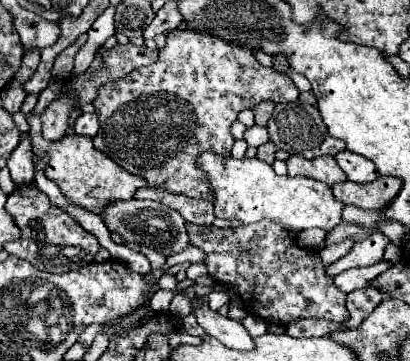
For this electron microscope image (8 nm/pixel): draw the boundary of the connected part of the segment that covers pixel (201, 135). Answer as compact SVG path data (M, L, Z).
M190 28L172 30L154 64L138 68L126 78L108 82L98 90L94 108L100 118L100 130L92 140L100 152L112 158L126 172L146 178L148 186L160 186L172 194L210 200L210 186L206 186L206 176L194 166L194 158L202 152L216 152L228 158L232 148L232 122L242 110L254 108L264 100L270 100L274 104L296 102L298 88L294 86L290 76L260 66L250 50L234 42L226 42L208 32L204 34Z

